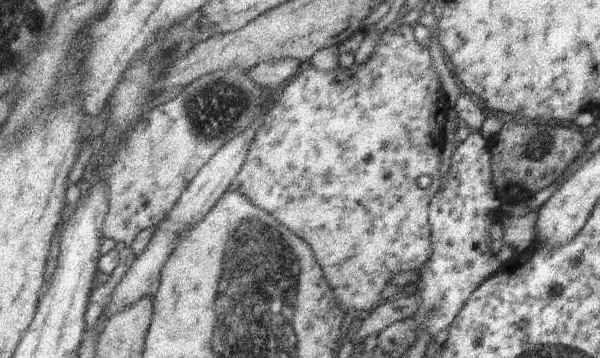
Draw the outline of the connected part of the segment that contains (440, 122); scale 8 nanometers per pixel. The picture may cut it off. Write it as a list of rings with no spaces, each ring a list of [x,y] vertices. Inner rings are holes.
[[[414,17],[398,20],[394,26],[391,27],[387,33],[384,33],[383,39],[379,44],[378,50],[375,52],[375,55],[367,61],[367,63],[359,64],[355,62],[354,65],[351,65],[349,68],[339,68],[339,71],[333,73],[327,73],[324,71],[317,71],[316,67],[313,67],[306,63],[302,67],[302,72],[299,77],[294,80],[289,81],[287,86],[283,91],[280,92],[280,96],[277,100],[271,105],[271,109],[269,109],[266,117],[265,123],[262,125],[261,129],[258,131],[258,135],[255,136],[254,143],[252,148],[250,149],[250,156],[247,158],[245,167],[242,169],[242,172],[238,175],[238,179],[234,181],[232,185],[232,190],[239,190],[241,193],[246,194],[248,198],[256,206],[262,207],[267,210],[269,213],[275,214],[275,217],[279,218],[279,221],[282,221],[285,225],[288,225],[289,229],[294,230],[299,237],[305,239],[311,244],[311,247],[314,249],[315,255],[318,257],[318,260],[324,266],[324,272],[326,273],[327,279],[330,281],[330,284],[334,287],[335,290],[335,300],[339,301],[340,309],[351,309],[354,307],[356,309],[356,313],[358,311],[369,311],[375,309],[377,305],[379,305],[379,301],[383,298],[383,289],[389,285],[391,281],[391,277],[395,275],[395,273],[403,273],[403,271],[416,271],[419,270],[425,265],[434,253],[434,239],[433,239],[433,225],[431,223],[430,218],[430,209],[433,205],[434,197],[437,195],[438,191],[442,188],[442,183],[444,179],[444,174],[441,173],[441,153],[445,151],[445,145],[447,145],[447,133],[445,133],[445,127],[447,127],[447,111],[449,107],[447,105],[447,89],[443,89],[443,85],[441,84],[441,75],[439,75],[439,71],[433,65],[433,57],[431,57],[431,51],[426,47],[423,47],[419,40],[417,39],[416,33],[414,32],[413,23],[415,22]],[[423,175],[429,175],[432,178],[432,183],[430,187],[423,188],[419,185],[419,177],[423,177]]]

